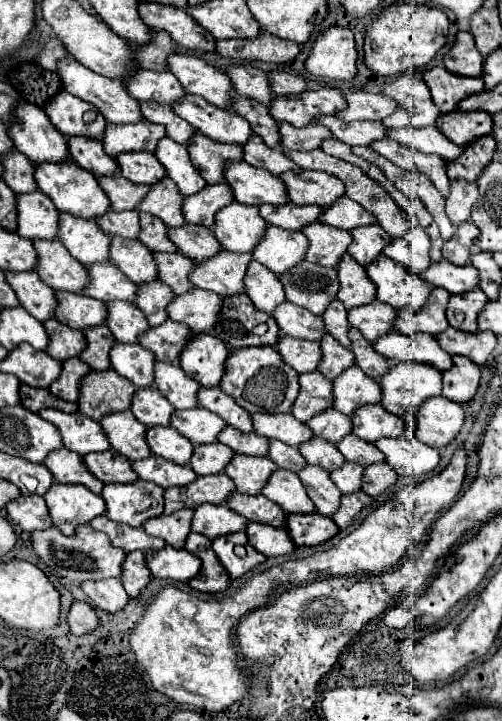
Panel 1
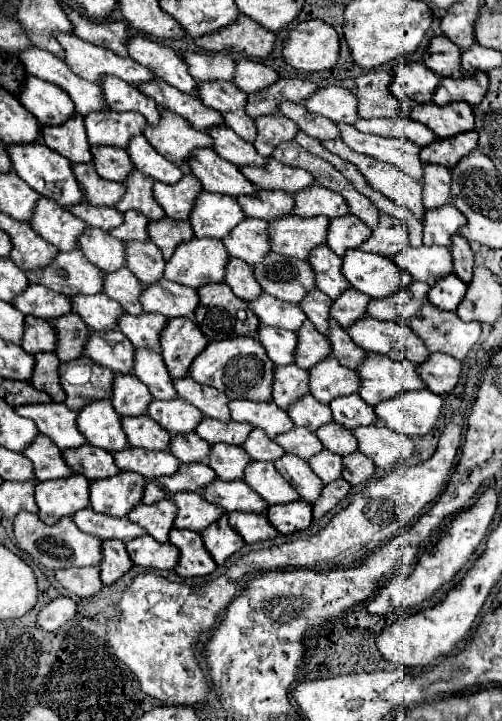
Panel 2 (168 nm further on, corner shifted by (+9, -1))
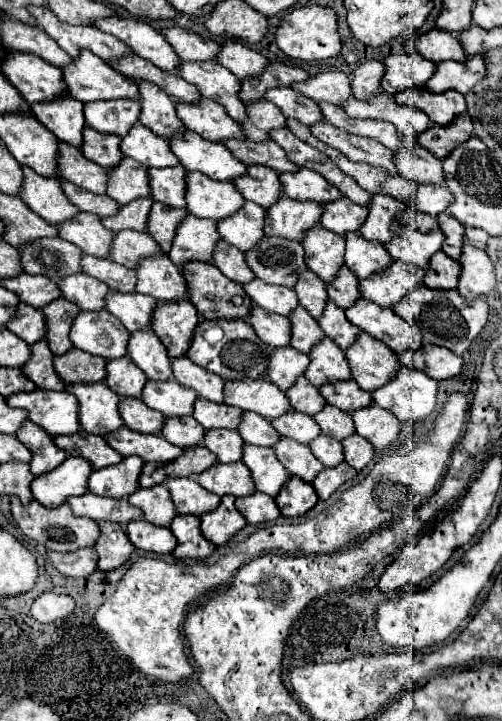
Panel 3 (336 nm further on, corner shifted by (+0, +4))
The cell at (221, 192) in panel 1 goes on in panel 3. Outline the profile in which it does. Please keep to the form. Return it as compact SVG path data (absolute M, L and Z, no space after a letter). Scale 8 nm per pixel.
M164 167L164 169L148 169L152 197L170 207L186 207L186 167Z

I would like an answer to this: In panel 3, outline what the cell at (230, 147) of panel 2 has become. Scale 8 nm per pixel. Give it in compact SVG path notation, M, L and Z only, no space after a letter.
M202 99L198 105L178 103L178 117L190 131L196 131L214 143L224 143L226 139L246 139L242 125L234 121L222 105L208 99Z

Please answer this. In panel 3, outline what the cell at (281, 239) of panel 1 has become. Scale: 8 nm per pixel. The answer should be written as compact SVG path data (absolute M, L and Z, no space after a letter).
M246 201L246 207L242 207L238 215L218 223L218 233L222 235L224 241L232 243L234 247L246 253L266 237L264 219L266 219L266 209Z

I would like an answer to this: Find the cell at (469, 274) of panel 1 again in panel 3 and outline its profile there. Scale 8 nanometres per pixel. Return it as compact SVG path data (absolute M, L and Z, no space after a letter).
M396 225L396 237L390 243L386 243L386 251L396 261L404 261L428 271L430 259L432 255L442 251L444 239L446 237L442 231L422 235L418 229L412 229L408 225Z

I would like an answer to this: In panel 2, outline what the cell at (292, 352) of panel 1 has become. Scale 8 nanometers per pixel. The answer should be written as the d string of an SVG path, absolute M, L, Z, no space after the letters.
M261 324L257 330L257 338L267 350L267 356L273 360L275 366L293 364L293 350L297 346L295 332L283 328L269 328Z

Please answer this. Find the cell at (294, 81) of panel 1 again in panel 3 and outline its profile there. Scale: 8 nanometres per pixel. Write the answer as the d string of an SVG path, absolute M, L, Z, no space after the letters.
M226 41L222 45L222 55L218 55L218 63L230 69L240 79L258 77L270 65L270 61L262 53L248 49L240 41Z

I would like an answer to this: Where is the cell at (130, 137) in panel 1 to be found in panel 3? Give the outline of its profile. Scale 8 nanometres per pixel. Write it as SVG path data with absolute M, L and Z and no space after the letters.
M128 99L94 101L84 105L84 115L88 127L100 133L126 137L128 131L134 127L134 123L138 123L140 105L138 101L128 101Z

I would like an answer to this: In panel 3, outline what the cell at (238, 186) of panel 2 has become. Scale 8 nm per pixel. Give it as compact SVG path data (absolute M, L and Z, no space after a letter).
M184 131L184 135L174 135L174 139L170 139L170 149L188 171L200 171L216 181L234 181L246 175L246 165L222 143L210 143L198 133Z

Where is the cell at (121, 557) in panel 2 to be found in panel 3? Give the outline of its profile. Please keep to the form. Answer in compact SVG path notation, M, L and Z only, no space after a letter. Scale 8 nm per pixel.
M98 523L100 525L100 539L96 543L98 551L98 569L100 571L114 571L130 559L134 545L130 543L126 531L116 523Z

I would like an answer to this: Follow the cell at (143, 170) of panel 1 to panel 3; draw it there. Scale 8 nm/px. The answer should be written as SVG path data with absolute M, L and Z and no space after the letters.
M86 129L84 133L84 145L82 145L82 153L98 163L100 167L116 167L122 161L122 151L120 151L120 137L118 135L102 135L94 129Z

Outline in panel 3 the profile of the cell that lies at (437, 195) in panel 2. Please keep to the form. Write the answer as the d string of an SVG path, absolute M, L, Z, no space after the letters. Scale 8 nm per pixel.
M404 139L402 151L396 153L398 171L410 179L416 185L444 185L444 173L442 173L442 159L430 155L430 151L422 149L420 143Z

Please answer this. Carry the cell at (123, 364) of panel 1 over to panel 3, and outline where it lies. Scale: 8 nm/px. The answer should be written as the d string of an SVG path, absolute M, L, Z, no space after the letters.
M82 311L72 325L70 339L74 347L110 361L128 355L130 331L110 311Z

